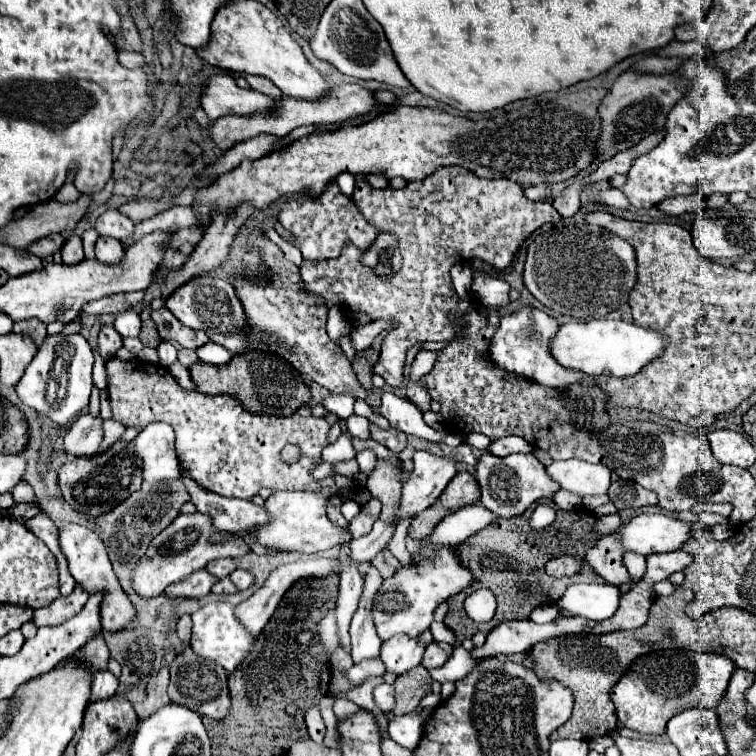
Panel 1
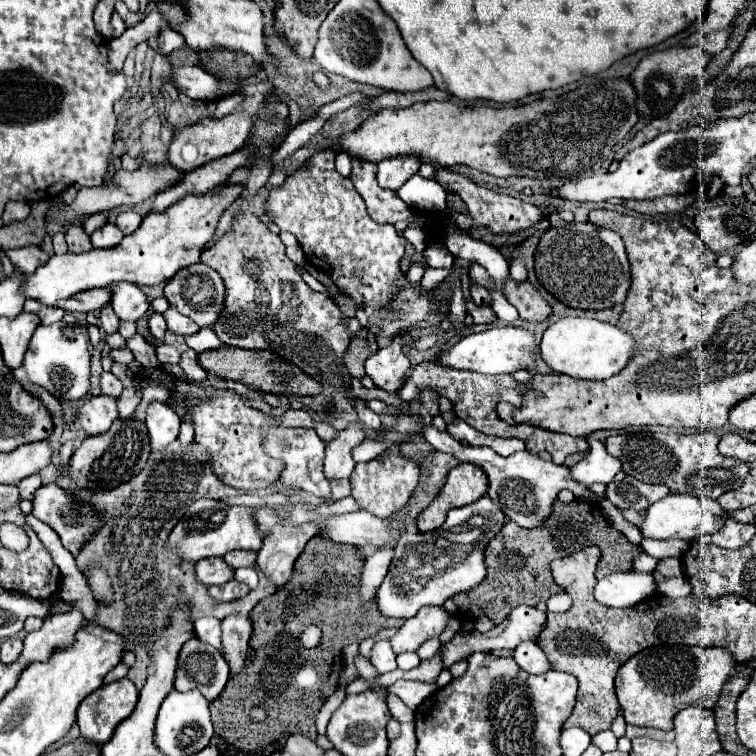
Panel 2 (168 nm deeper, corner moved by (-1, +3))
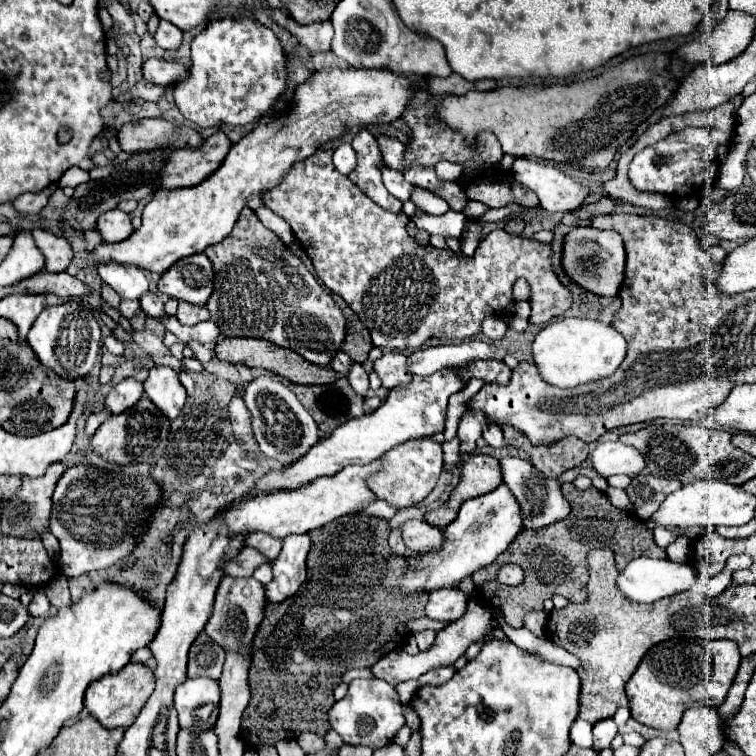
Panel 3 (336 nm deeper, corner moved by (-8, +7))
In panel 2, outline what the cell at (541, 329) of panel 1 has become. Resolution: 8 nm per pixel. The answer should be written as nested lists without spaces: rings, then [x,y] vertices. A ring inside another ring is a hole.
[[[498,326],[490,328],[486,332],[472,332],[464,336],[460,342],[456,342],[450,350],[440,352],[432,362],[444,368],[456,368],[456,370],[472,370],[480,374],[510,374],[514,370],[528,370],[534,362],[534,356],[538,354],[538,344],[534,340],[534,334],[526,328],[514,328],[514,326]]]

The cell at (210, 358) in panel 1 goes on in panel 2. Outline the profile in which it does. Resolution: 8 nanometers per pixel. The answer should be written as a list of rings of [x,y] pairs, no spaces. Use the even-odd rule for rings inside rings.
[[[200,328],[196,334],[192,336],[186,336],[184,342],[188,344],[188,348],[196,350],[198,354],[204,352],[204,350],[214,350],[214,348],[220,348],[220,340],[216,336],[216,332],[212,328]]]

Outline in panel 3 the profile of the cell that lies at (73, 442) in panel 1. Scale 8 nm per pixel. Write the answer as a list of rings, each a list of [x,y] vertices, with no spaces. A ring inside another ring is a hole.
[[[125,378],[119,384],[115,384],[111,392],[105,396],[105,408],[111,414],[121,414],[129,410],[141,396],[143,396],[143,384],[135,378]]]

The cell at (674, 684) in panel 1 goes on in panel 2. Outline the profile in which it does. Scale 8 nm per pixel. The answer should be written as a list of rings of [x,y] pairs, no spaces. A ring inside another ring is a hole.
[[[654,646],[632,656],[616,676],[616,696],[628,724],[672,730],[674,716],[688,706],[714,708],[736,660],[718,646]]]

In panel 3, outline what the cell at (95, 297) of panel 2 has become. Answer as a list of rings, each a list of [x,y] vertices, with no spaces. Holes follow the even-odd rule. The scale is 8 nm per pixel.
[[[37,272],[35,276],[15,284],[13,288],[5,290],[7,294],[57,294],[59,298],[81,298],[91,294],[91,286],[83,284],[79,278],[59,272]]]

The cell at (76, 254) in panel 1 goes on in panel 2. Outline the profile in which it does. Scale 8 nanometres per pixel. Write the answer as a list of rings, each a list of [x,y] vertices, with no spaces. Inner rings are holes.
[[[80,224],[68,226],[68,230],[66,230],[66,242],[68,242],[68,250],[74,252],[74,254],[86,252],[86,250],[92,248],[90,236],[86,234],[86,230]]]

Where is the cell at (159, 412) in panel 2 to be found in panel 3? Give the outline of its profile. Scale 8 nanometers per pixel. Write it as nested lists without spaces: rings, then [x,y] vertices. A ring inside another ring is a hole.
[[[153,366],[149,368],[149,376],[143,382],[143,386],[145,386],[145,396],[157,408],[161,408],[167,420],[173,422],[181,414],[187,394],[177,378],[177,372],[165,366]]]

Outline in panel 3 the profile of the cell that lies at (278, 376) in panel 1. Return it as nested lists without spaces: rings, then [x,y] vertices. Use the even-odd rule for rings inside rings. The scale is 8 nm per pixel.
[[[225,338],[225,340],[215,344],[215,356],[223,362],[245,364],[249,368],[263,368],[263,370],[273,372],[281,378],[287,378],[289,382],[295,382],[295,384],[333,384],[339,378],[337,372],[333,372],[329,368],[315,366],[315,364],[307,362],[303,356],[299,356],[293,350],[279,348],[275,344],[269,344],[269,342],[257,340],[257,338]]]

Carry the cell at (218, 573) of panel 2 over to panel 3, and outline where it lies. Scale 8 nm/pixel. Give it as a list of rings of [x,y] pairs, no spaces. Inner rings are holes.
[[[243,546],[237,552],[237,556],[233,556],[233,560],[227,560],[223,564],[223,572],[225,572],[225,576],[249,578],[249,576],[253,576],[253,570],[263,562],[267,562],[267,560],[261,554],[257,554],[257,550]]]

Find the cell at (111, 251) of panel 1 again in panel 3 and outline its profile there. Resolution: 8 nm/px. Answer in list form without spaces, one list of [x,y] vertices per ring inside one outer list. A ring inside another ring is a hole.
[[[109,210],[99,216],[97,230],[101,232],[105,242],[121,242],[133,232],[133,226],[131,226],[129,214],[121,210]]]

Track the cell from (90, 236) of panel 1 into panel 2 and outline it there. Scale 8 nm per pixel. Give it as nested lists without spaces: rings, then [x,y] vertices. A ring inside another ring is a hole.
[[[98,212],[98,214],[88,216],[88,218],[84,220],[84,228],[86,228],[86,232],[92,234],[96,228],[102,228],[102,226],[108,222],[108,216],[110,216],[110,214],[112,214],[112,212]]]

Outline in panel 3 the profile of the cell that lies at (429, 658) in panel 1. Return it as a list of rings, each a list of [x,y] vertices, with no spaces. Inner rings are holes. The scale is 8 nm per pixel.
[[[423,630],[423,632],[415,634],[415,640],[417,640],[417,644],[419,644],[419,650],[427,650],[427,648],[433,644],[435,636],[437,636],[435,630]]]

